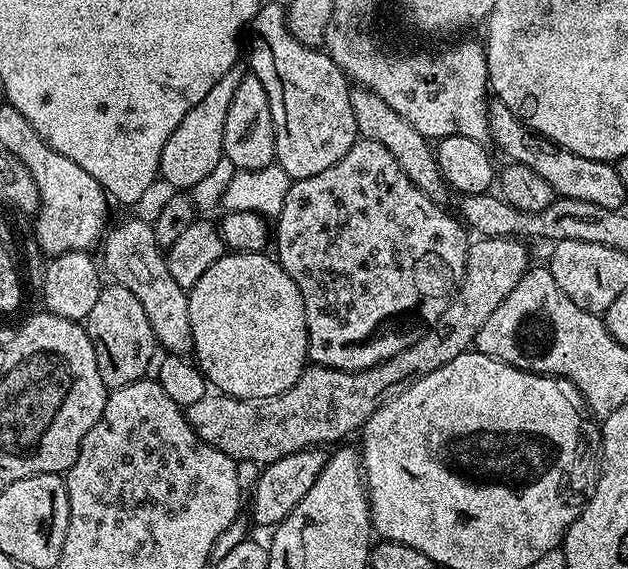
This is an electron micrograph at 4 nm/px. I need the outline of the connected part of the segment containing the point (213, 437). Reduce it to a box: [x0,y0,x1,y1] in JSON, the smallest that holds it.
[184,237,531,464]

